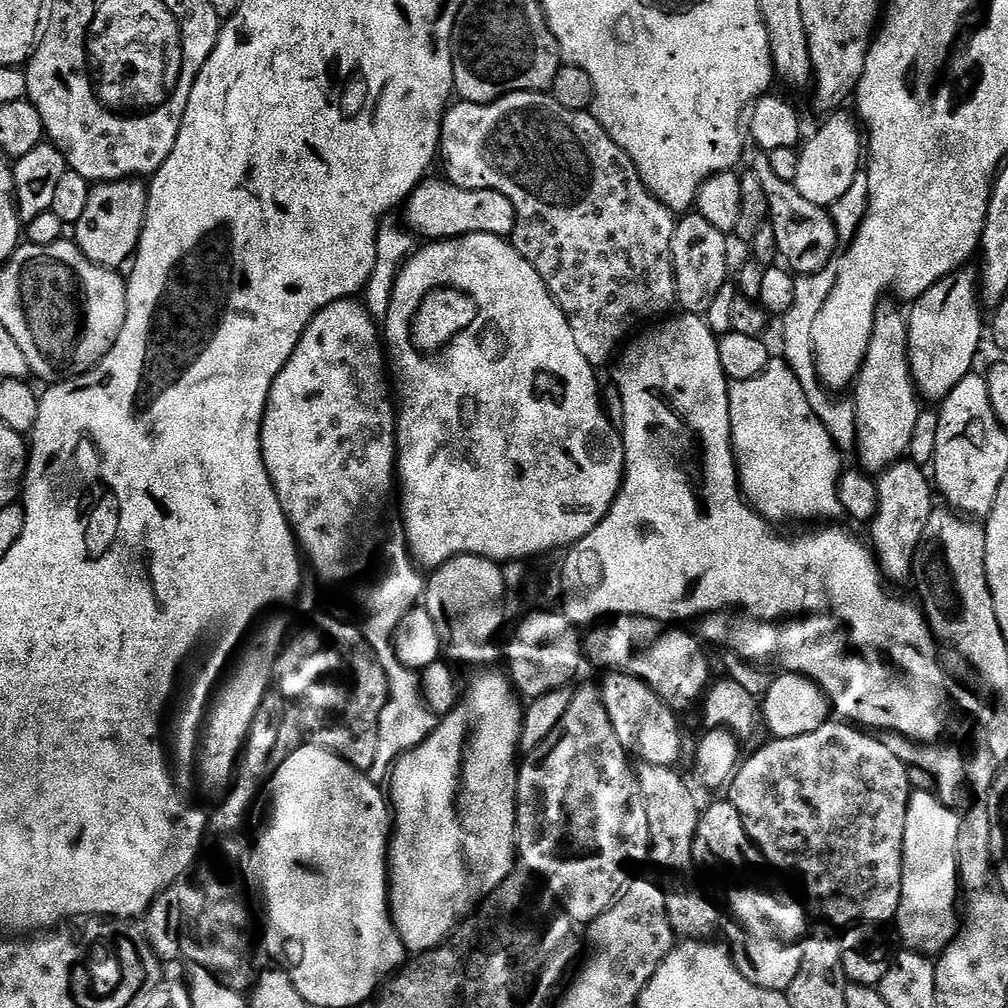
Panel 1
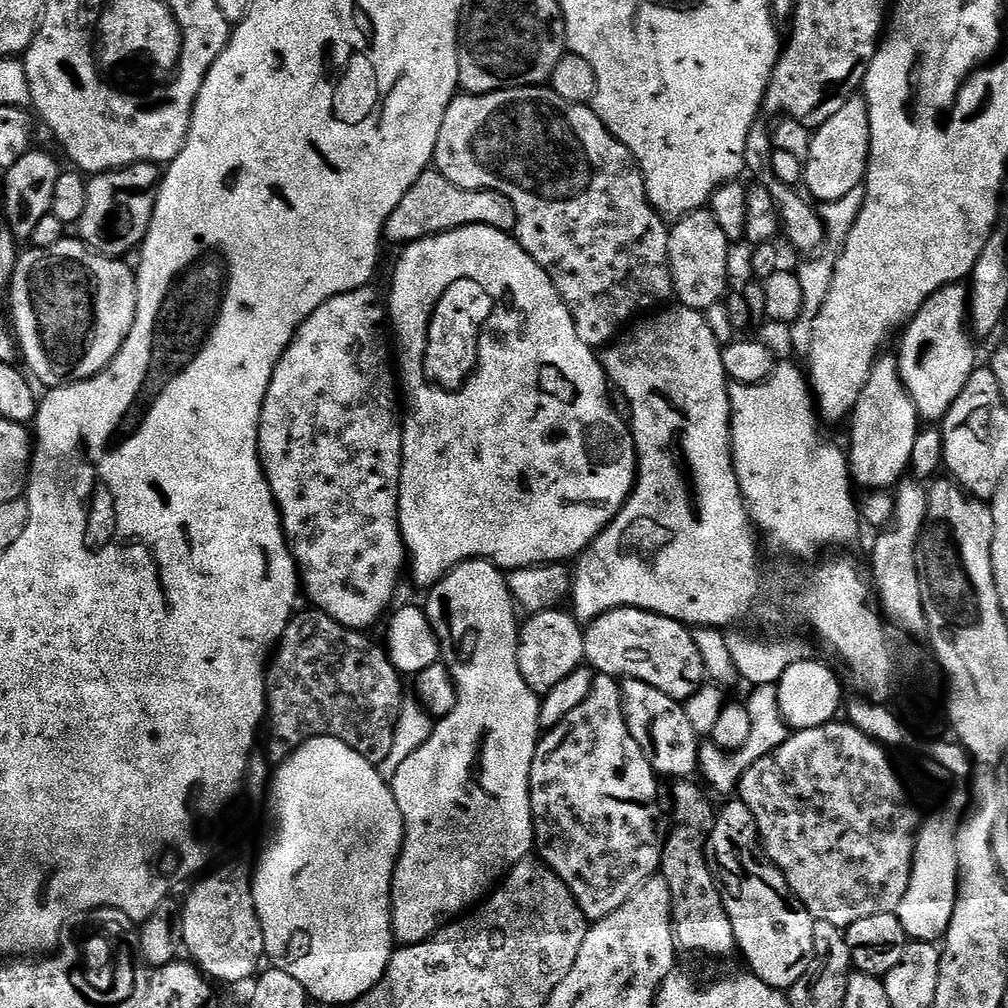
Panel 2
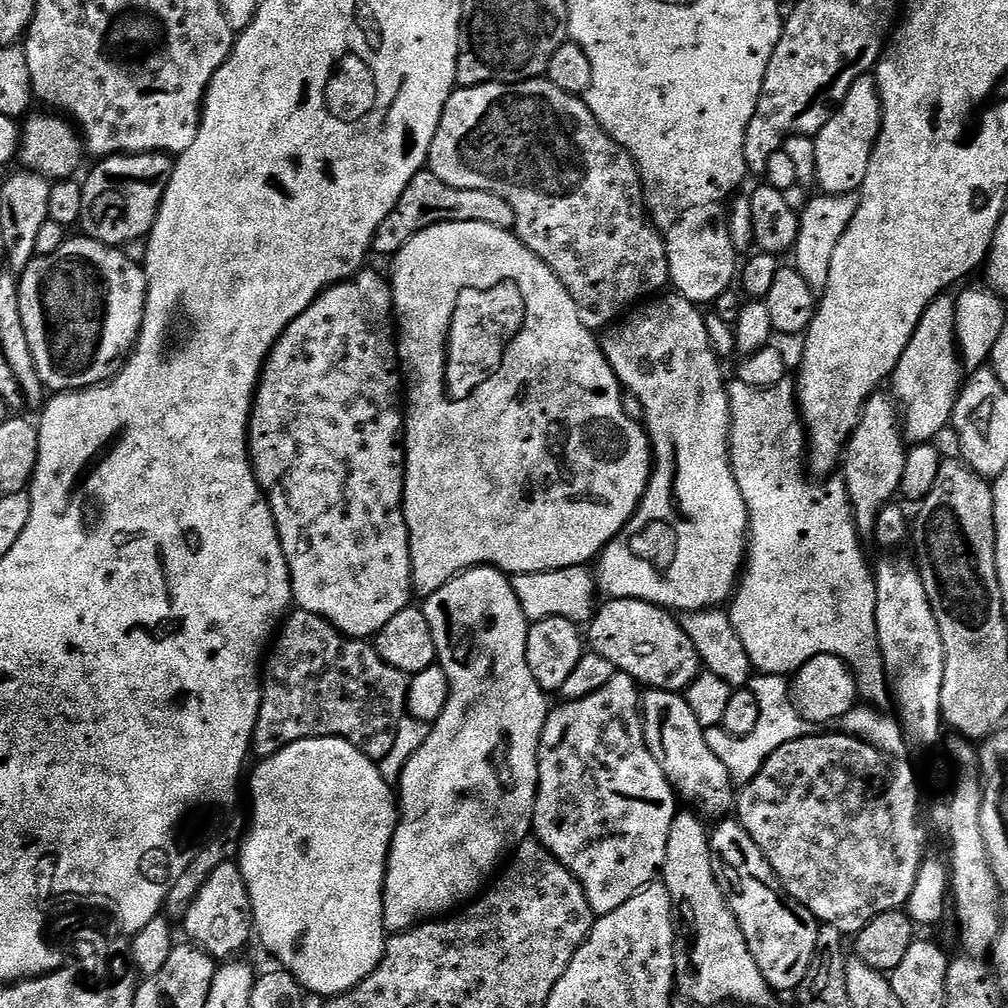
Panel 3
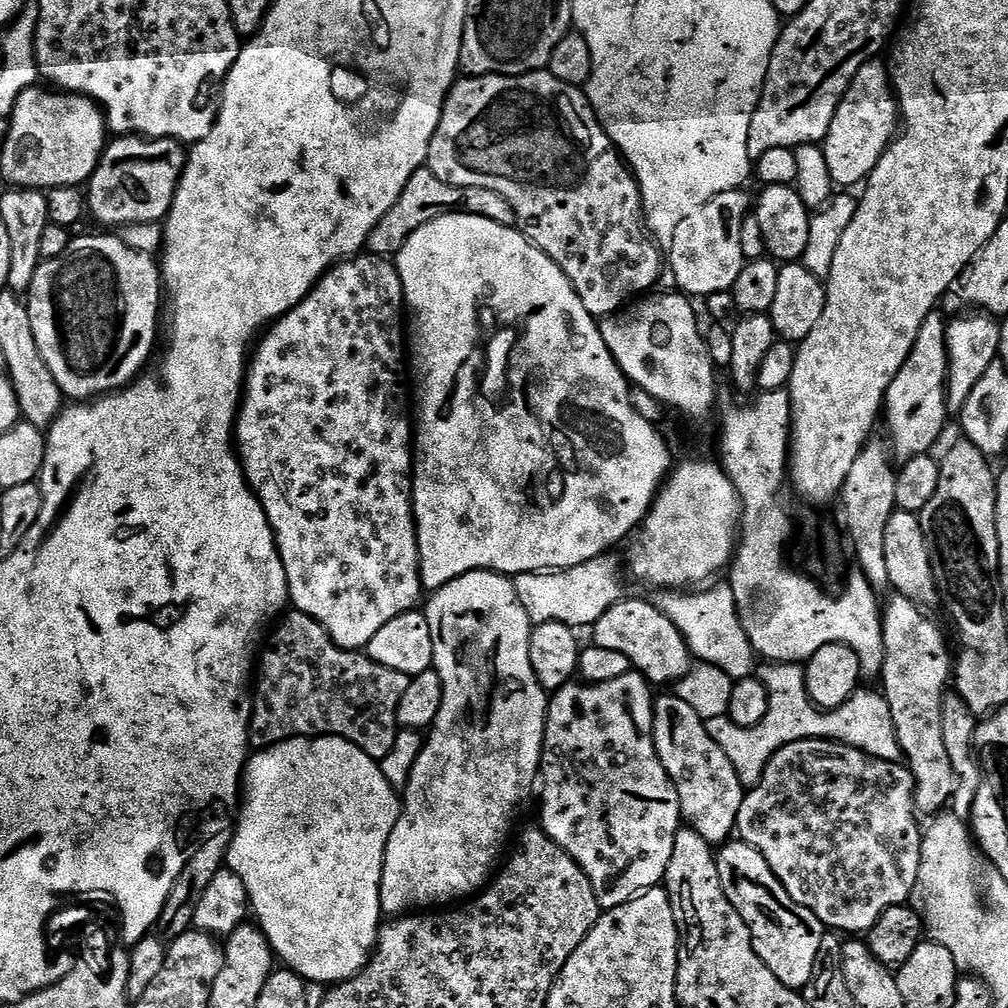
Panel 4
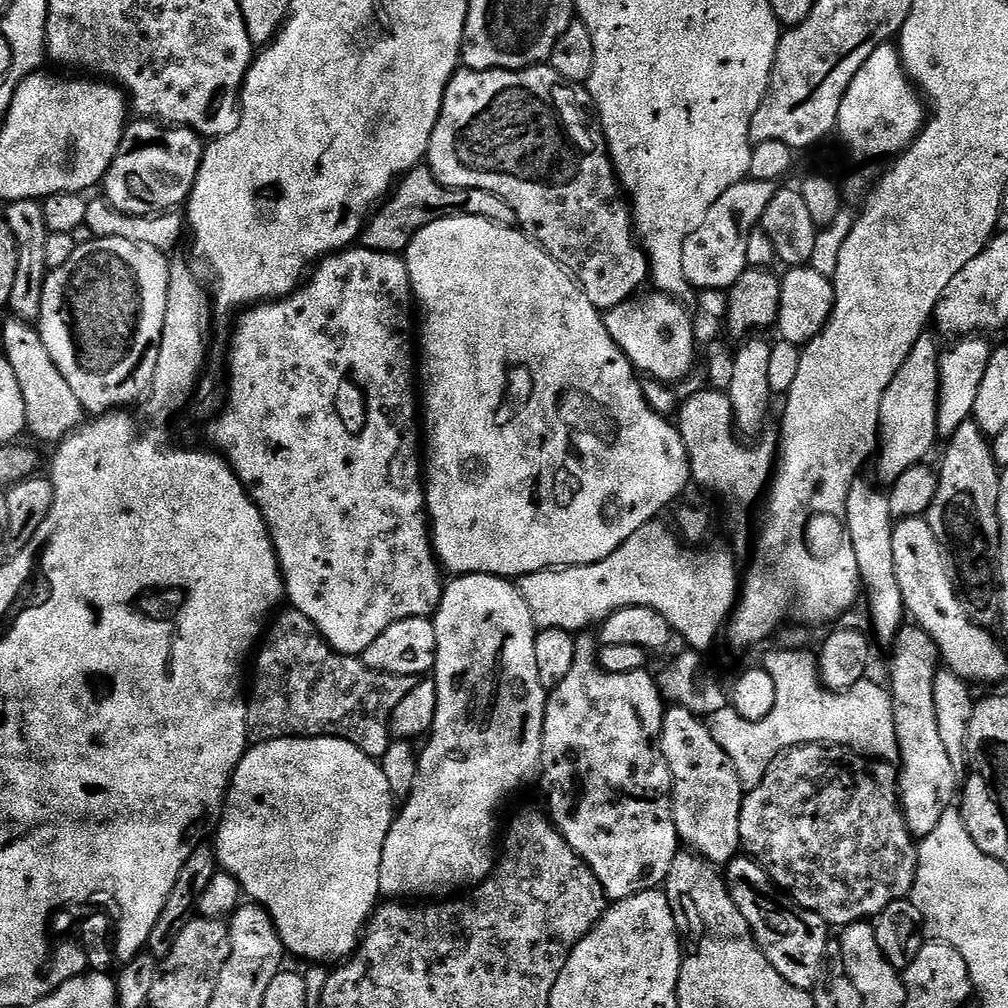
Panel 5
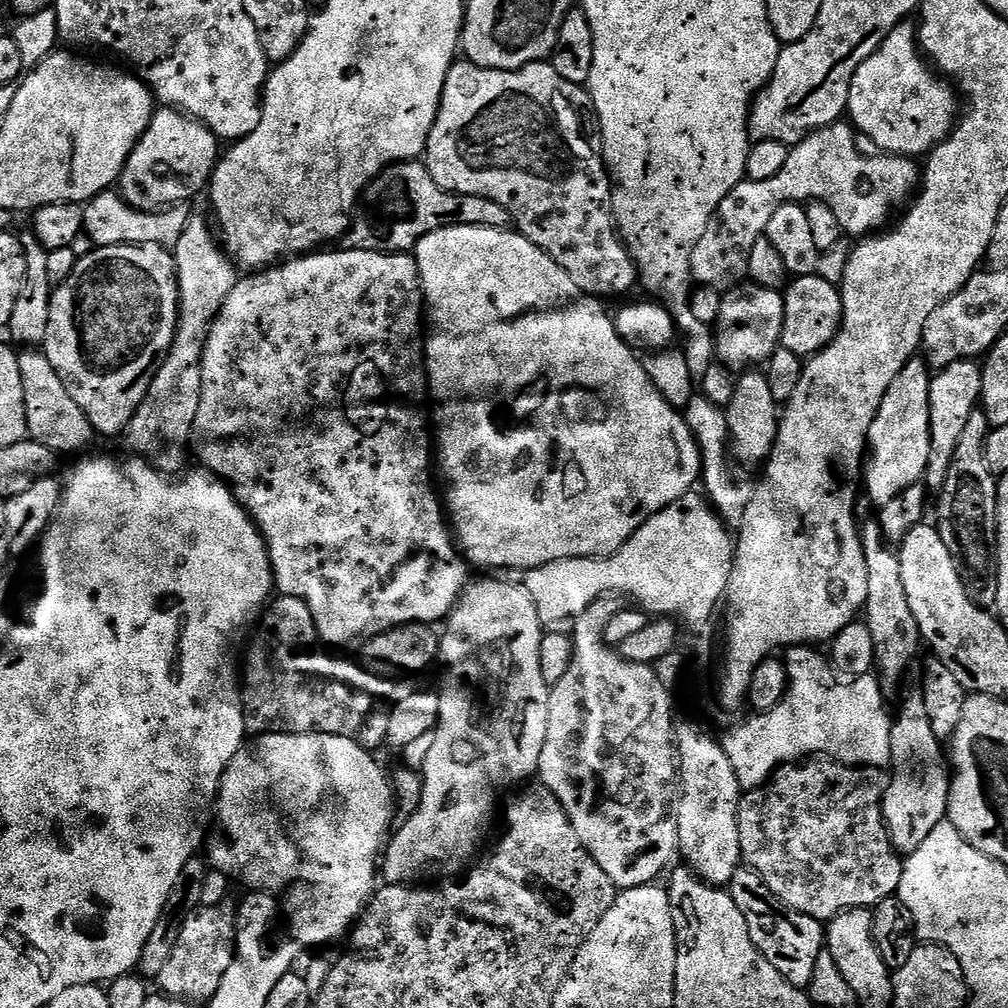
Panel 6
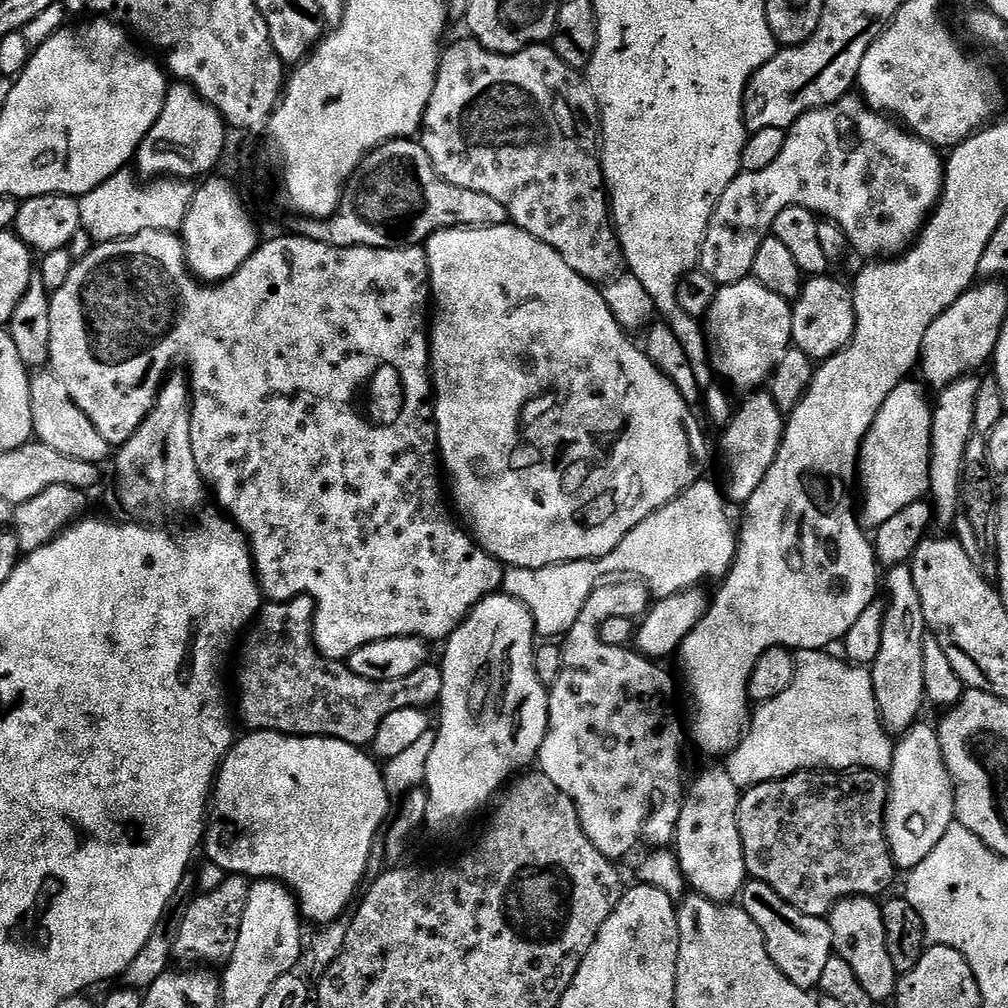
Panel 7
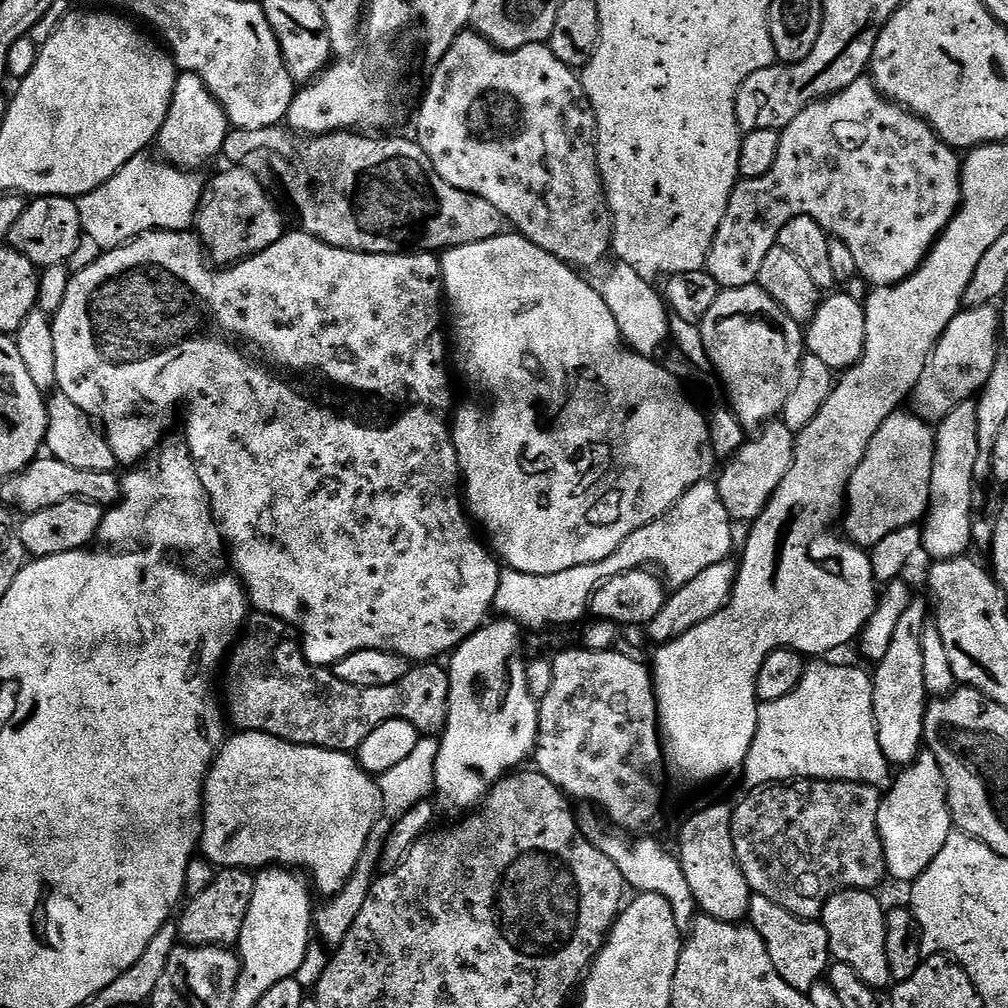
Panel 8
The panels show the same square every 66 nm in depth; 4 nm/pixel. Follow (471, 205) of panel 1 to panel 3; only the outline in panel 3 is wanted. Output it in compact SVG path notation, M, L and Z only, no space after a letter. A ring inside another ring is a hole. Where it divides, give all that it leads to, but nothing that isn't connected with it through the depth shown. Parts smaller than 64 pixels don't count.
M425 170L412 179L406 190L402 190L402 198L398 198L394 210L390 210L390 214L386 214L386 222L378 226L374 234L372 252L375 255L388 256L387 258L395 257L396 253L402 250L402 246L410 242L410 238L430 226L446 222L486 222L486 226L512 230L516 226L516 215L510 202L506 202L506 198L498 194L486 190L455 188Z

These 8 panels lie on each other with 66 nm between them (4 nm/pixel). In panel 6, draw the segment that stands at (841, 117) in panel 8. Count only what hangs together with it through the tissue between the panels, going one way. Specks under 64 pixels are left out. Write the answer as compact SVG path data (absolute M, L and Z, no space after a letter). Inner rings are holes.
M837 122L827 124L816 132L809 132L803 140L795 141L789 147L786 164L770 178L765 180L741 180L718 206L716 213L710 218L702 238L692 248L692 278L696 284L714 286L721 290L735 288L748 276L750 266L750 250L754 242L765 239L770 218L778 211L778 206L797 202L826 201L834 210L841 229L855 238L863 238L881 231L897 215L896 207L907 205L914 189L921 183L922 168L911 155L876 154L867 156L856 145L858 132L851 123Z

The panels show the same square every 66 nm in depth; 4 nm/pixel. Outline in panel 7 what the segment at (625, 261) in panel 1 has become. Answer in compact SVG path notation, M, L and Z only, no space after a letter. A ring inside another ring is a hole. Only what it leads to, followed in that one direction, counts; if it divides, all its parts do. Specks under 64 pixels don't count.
M471 38L460 40L457 44L449 43L440 57L440 69L434 82L434 90L430 94L430 102L426 106L419 143L423 144L426 154L430 154L430 162L434 162L434 170L446 182L458 186L462 190L474 190L478 194L490 194L494 202L502 202L506 206L511 223L517 228L526 230L534 238L546 242L582 278L593 282L608 282L621 271L622 253L620 242L616 238L616 230L610 207L610 197L604 182L604 166L600 163L602 133L600 131L600 107L587 79L577 69L568 68L558 58L558 54L548 44L534 44L531 48L503 56L497 52L486 50L480 43Z

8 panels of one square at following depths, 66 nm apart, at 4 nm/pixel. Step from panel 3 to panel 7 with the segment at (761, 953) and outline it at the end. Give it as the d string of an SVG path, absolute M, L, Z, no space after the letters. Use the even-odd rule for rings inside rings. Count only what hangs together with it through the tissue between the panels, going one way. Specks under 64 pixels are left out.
M749 879L738 900L746 914L754 918L758 930L762 930L766 950L781 974L790 978L790 982L794 982L799 988L815 989L822 978L822 970L826 970L826 962L834 955L832 931L827 919L811 916L790 906L790 902L782 899L774 889L766 886L761 880Z

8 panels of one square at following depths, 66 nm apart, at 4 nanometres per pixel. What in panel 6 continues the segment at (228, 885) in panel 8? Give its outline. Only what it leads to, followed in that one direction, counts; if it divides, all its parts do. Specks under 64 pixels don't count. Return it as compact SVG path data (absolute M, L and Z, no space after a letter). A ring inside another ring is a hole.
M225 902L218 906L205 908L200 906L187 913L174 944L173 956L163 967L158 979L159 991L175 1000L207 1002L222 986L222 978L226 970L230 970L230 962L236 953L236 914L235 903Z

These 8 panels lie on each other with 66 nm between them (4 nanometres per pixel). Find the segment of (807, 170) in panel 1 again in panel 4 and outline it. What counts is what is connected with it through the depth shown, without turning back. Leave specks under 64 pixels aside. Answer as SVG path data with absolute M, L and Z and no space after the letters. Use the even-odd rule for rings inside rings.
M883 59L868 60L866 66L854 74L854 82L846 90L838 110L834 114L834 122L830 122L830 130L822 141L826 154L826 166L833 185L848 190L851 184L863 185L868 175L878 166L882 154L898 135L902 124L900 106L896 102L896 93L892 90L890 68Z

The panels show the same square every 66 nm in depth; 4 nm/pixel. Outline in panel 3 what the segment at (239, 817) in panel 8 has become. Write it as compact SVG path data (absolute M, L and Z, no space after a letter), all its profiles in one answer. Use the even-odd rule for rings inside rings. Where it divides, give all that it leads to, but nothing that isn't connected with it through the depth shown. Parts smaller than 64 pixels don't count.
M319 736L318 738L310 738L309 740L299 740L293 744L286 744L280 751L275 752L273 756L265 756L259 761L260 764L252 772L252 808L256 811L256 821L252 824L252 829L247 829L246 835L243 837L242 843L238 848L238 867L240 873L244 875L244 881L248 887L250 894L250 902L252 903L252 923L254 925L255 935L260 936L260 940L264 943L264 948L277 960L279 967L283 971L291 972L296 980L300 983L305 993L312 993L323 998L331 998L340 996L343 992L349 992L354 986L358 986L364 979L375 970L382 962L386 951L386 929L384 927L384 875L388 869L388 851L392 848L392 836L396 833L396 825L398 823L398 800L394 795L393 785L388 784L382 778L377 761L372 760L369 756L364 756L350 742L346 742L342 738L334 738L333 736Z

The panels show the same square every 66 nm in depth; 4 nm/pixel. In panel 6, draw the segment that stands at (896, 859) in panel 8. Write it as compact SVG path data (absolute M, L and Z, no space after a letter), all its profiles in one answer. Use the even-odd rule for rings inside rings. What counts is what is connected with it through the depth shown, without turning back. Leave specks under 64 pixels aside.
M916 694L916 696L912 696L908 701L904 704L904 710L895 717L893 726L892 726L892 751L890 753L891 759L894 761L894 768L896 764L896 776L894 772L894 779L890 784L890 795L886 801L886 819L888 822L888 829L892 833L892 839L899 851L904 854L911 854L916 851L920 845L926 842L926 838L930 838L930 834L934 834L934 830L936 828L941 827L945 823L946 817L950 812L950 805L952 802L952 780L950 779L949 769L946 767L946 760L940 757L940 744L942 744L941 737L936 735L936 731L934 730L934 726L930 722L930 718L928 717L928 711L926 710L926 706L924 705L923 695Z

